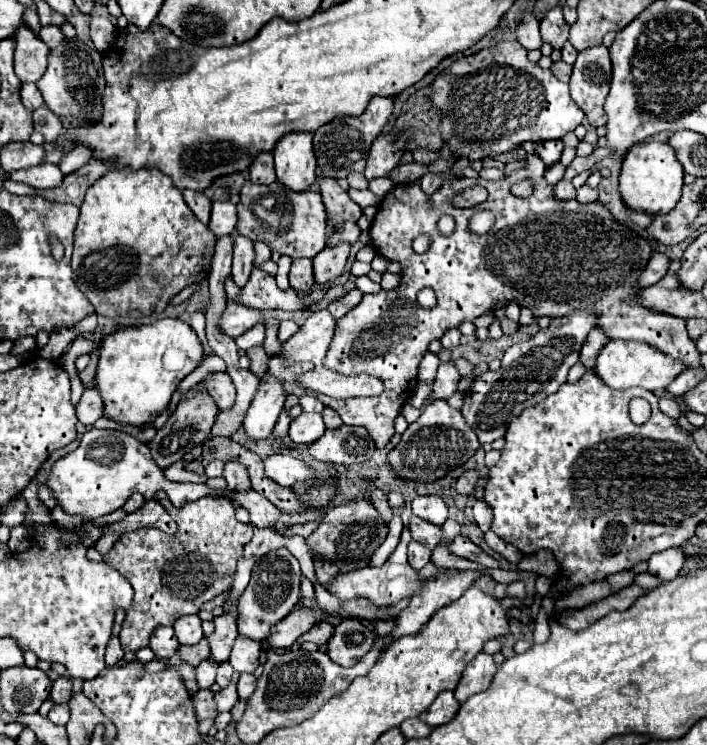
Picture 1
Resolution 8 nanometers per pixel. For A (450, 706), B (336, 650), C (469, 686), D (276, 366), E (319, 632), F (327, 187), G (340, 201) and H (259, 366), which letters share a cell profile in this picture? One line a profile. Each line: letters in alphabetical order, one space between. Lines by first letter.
A
B
C
D
E
F G
H

